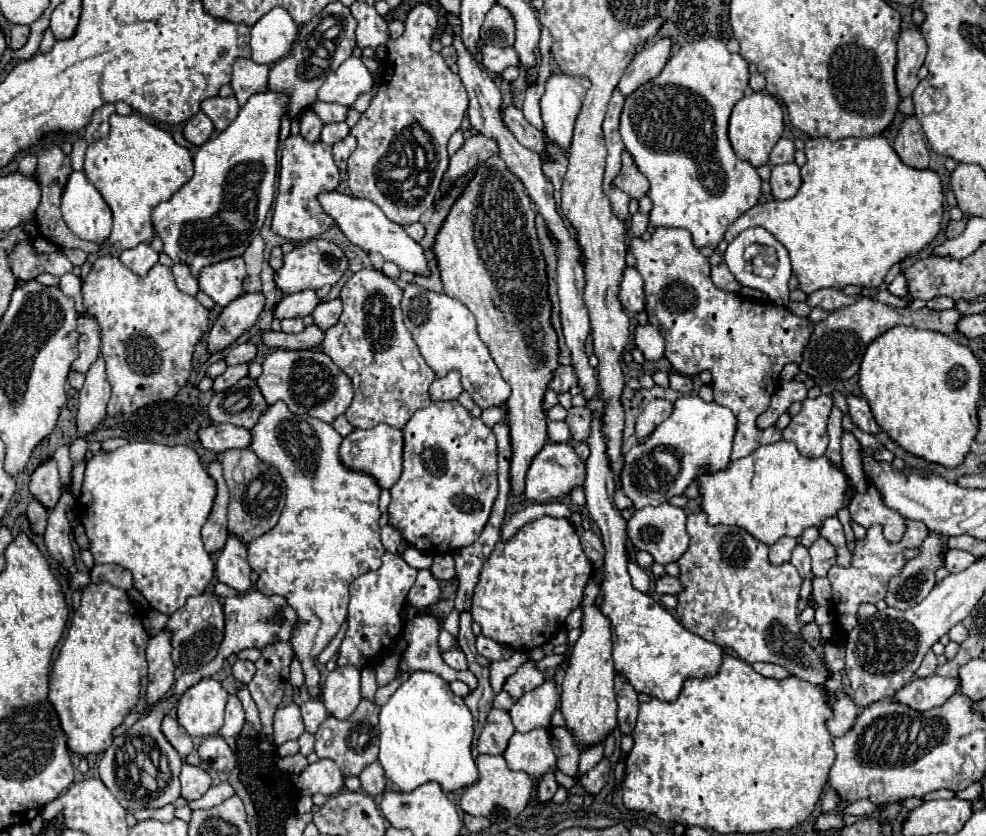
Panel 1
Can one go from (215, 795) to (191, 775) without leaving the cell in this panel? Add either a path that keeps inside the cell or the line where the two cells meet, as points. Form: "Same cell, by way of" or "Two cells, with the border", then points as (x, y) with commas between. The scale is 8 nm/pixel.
Two cells, with the border (189, 802), (202, 797), (213, 785)

